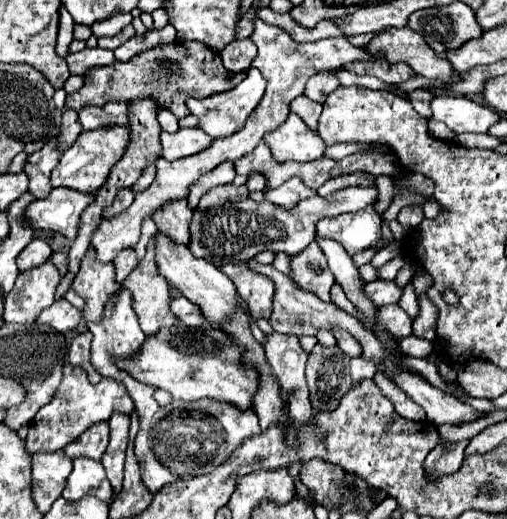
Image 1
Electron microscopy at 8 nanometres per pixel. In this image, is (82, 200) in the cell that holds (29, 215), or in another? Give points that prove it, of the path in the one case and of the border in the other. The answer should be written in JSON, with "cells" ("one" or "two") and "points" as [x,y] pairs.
{"cells":"one","points":[[75,197]]}

